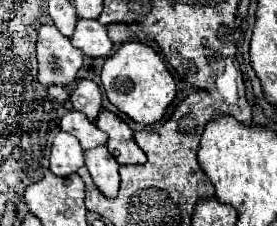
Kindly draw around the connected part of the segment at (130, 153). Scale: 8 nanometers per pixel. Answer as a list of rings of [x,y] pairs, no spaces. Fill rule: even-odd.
[[[103,110],[95,124],[109,136],[107,148],[119,164],[145,164],[147,162],[145,152],[133,140],[133,130],[119,116]]]

